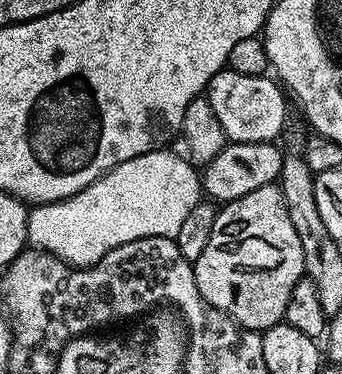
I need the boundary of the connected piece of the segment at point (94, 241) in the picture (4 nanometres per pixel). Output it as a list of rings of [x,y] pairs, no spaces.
[[[172,148],[151,150],[134,160],[126,160],[114,169],[106,171],[74,196],[57,202],[45,202],[34,214],[34,242],[39,249],[47,250],[55,258],[61,258],[73,268],[92,266],[106,252],[126,244],[130,240],[158,236],[175,238],[178,228],[190,216],[190,211],[202,201],[202,174],[183,153],[175,154]]]

